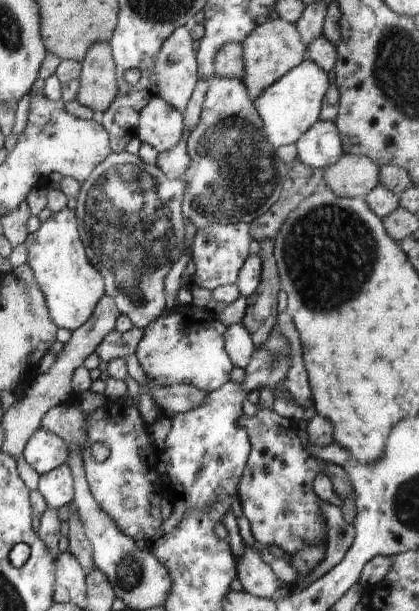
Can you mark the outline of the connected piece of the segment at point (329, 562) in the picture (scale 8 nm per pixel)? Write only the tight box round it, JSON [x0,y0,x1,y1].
[301,500,355,588]

